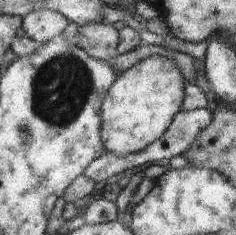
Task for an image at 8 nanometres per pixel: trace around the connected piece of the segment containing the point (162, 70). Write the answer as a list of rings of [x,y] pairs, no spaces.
[[[160,55],[142,59],[142,61],[120,74],[120,78],[116,79],[111,90],[104,93],[102,106],[100,107],[103,147],[106,147],[110,153],[114,153],[118,157],[126,157],[126,155],[146,150],[153,142],[163,138],[168,127],[175,120],[175,116],[181,112],[186,82],[178,65],[172,59],[166,59],[166,57],[160,57]]]

